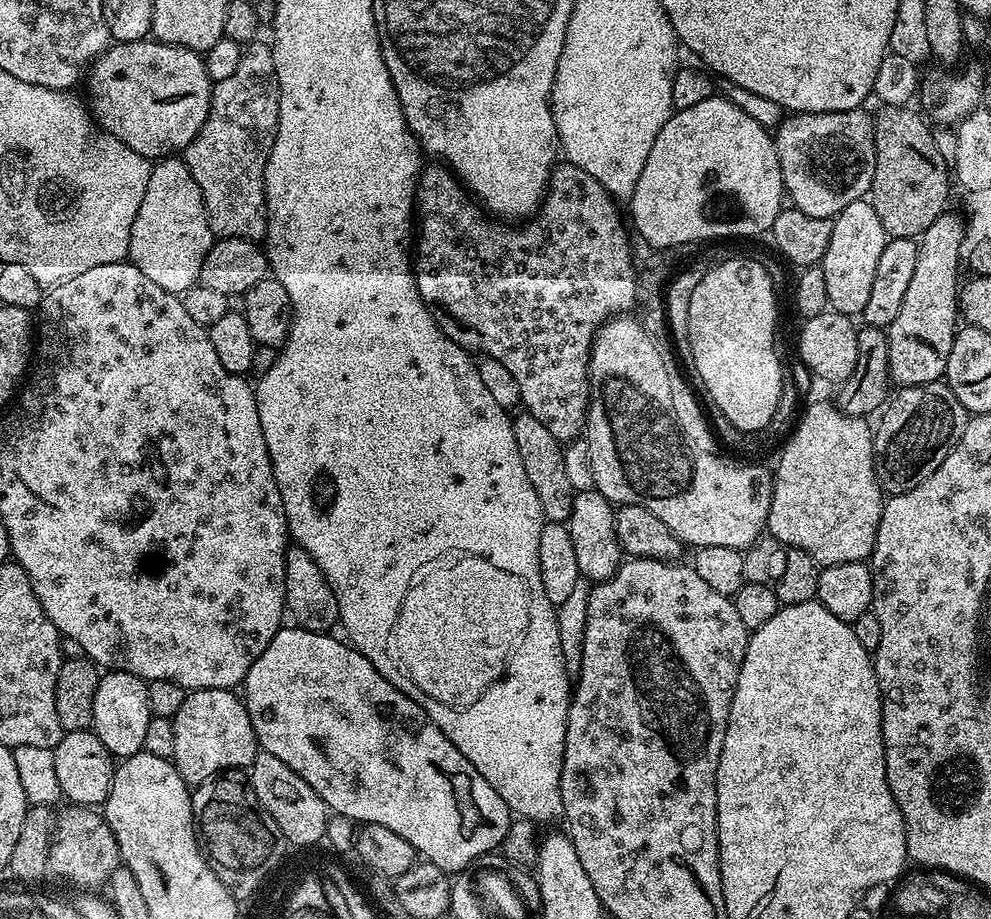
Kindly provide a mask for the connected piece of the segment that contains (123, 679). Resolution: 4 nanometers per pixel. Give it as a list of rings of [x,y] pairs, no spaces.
[[[105,671],[98,682],[98,690],[94,690],[94,718],[92,719],[91,731],[106,746],[106,750],[111,752],[113,757],[127,758],[144,751],[146,742],[146,726],[150,726],[152,721],[152,711],[148,701],[149,685],[142,678],[138,678],[129,672]]]

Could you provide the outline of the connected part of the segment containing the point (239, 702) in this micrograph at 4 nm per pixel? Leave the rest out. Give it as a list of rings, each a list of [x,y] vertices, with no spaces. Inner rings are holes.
[[[198,688],[189,691],[171,719],[174,726],[172,760],[180,777],[190,786],[205,784],[227,768],[251,769],[258,751],[254,726],[243,699],[227,688]]]

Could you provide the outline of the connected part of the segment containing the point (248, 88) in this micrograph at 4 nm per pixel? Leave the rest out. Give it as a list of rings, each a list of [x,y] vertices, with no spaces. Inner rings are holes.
[[[253,42],[247,45],[238,62],[238,70],[234,70],[230,78],[215,81],[210,114],[202,130],[198,130],[196,137],[182,152],[182,159],[186,162],[194,182],[198,182],[198,190],[202,190],[212,235],[221,240],[246,238],[260,242],[268,234],[268,203],[264,197],[264,171],[278,130],[280,87],[272,49],[267,43],[260,43]]]

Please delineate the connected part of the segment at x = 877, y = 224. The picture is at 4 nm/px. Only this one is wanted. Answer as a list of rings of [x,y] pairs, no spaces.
[[[867,199],[850,202],[850,206],[846,206],[846,210],[839,212],[832,220],[830,246],[826,246],[822,261],[828,308],[831,311],[853,318],[863,313],[866,301],[870,298],[870,285],[874,282],[878,258],[888,245],[889,239],[874,206]]]

